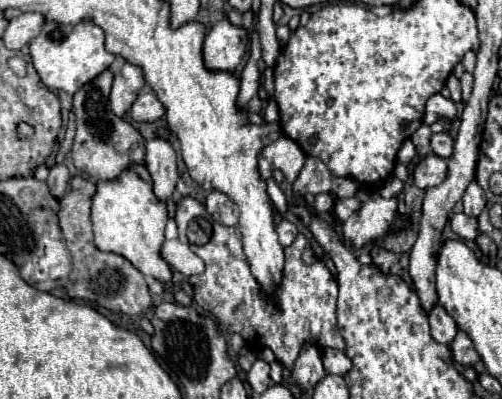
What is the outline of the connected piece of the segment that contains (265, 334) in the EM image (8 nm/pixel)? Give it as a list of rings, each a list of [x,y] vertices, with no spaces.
[[[214,221],[210,241],[204,245],[190,243],[190,247],[206,263],[206,271],[202,275],[190,277],[194,301],[204,311],[216,315],[216,319],[228,329],[228,333],[240,333],[246,345],[250,345],[252,349],[260,351],[262,347],[270,347],[276,359],[288,371],[294,367],[294,361],[298,359],[300,349],[306,343],[314,343],[320,349],[346,349],[346,343],[336,325],[338,283],[320,259],[312,265],[302,261],[304,249],[310,247],[310,241],[302,233],[290,247],[284,249],[284,273],[270,299],[262,297],[262,287],[250,271],[250,263],[244,255],[242,235],[238,227],[226,227]]]

